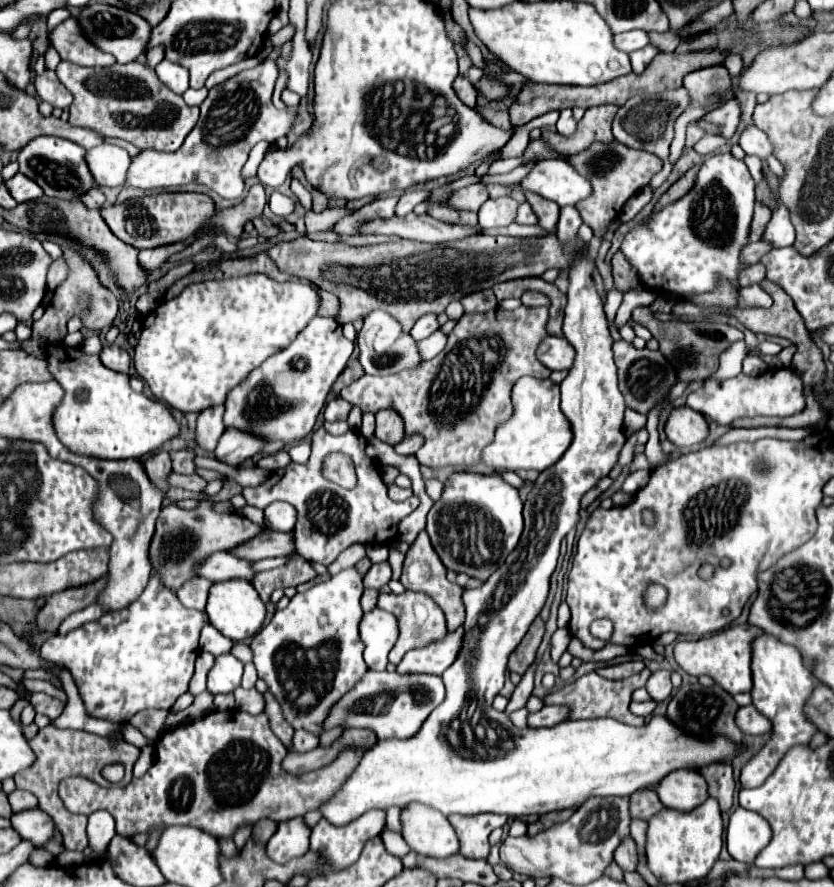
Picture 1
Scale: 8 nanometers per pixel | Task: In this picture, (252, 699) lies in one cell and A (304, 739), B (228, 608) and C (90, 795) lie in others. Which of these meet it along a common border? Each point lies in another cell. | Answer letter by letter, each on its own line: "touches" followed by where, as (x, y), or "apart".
A: apart
B: apart
C: touches (248, 713)

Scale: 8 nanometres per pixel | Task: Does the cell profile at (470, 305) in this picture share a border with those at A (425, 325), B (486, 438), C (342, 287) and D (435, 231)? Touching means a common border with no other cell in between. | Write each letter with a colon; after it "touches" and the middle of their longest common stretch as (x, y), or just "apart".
A: apart
B: touches (481, 312)
C: touches (474, 292)
D: apart

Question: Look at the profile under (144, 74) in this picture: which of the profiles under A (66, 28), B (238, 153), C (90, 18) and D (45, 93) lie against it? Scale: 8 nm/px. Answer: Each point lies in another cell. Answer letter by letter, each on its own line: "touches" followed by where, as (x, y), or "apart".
A: touches (87, 66)
B: touches (183, 141)
C: touches (126, 62)
D: touches (65, 88)

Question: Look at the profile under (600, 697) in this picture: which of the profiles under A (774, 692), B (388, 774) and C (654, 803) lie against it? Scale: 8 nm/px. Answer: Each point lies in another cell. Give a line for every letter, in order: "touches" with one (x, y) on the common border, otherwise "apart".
A: apart
B: touches (608, 717)
C: apart

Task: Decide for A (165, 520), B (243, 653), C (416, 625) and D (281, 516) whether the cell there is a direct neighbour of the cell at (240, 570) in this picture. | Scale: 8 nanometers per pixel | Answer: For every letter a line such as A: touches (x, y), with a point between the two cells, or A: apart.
A: touches (208, 556)
B: apart
C: apart
D: apart

